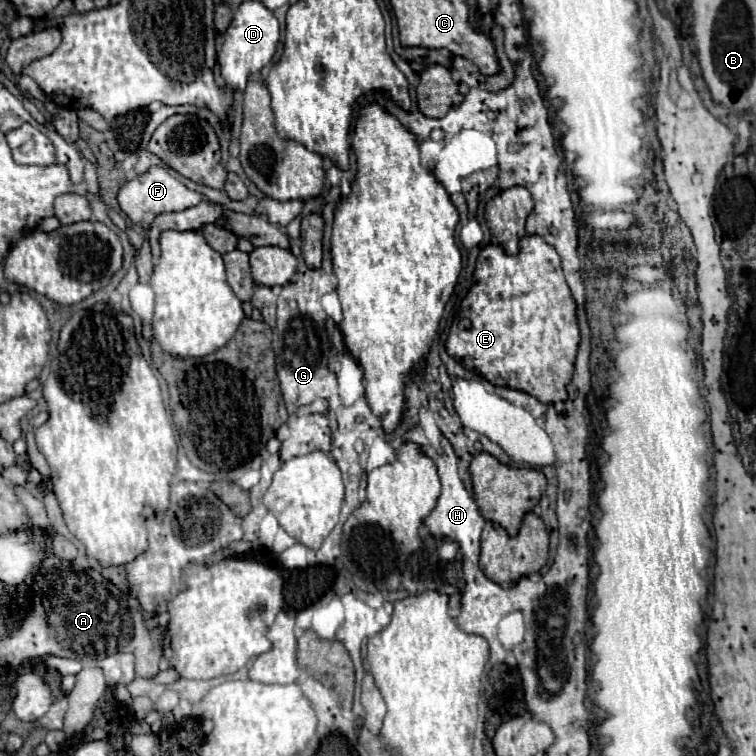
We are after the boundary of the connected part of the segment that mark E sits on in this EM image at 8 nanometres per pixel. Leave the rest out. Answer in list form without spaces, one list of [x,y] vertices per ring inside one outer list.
[[[525,236],[517,256],[507,256],[501,246],[489,244],[481,250],[475,268],[475,286],[461,302],[457,322],[447,338],[447,352],[463,366],[477,372],[493,386],[507,386],[531,394],[543,404],[567,400],[567,386],[573,378],[573,366],[581,334],[577,324],[575,300],[565,282],[561,256],[541,236]]]

